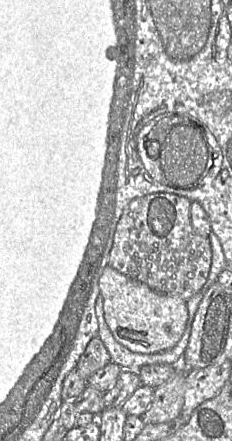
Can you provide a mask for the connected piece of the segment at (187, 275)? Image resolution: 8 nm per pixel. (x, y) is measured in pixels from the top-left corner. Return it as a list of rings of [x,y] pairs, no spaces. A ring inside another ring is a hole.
[[[155,193],[132,200],[117,225],[109,266],[158,293],[177,296],[185,301],[193,297],[208,279],[212,250],[209,237],[201,235],[192,226],[191,203],[188,198],[171,193]]]

